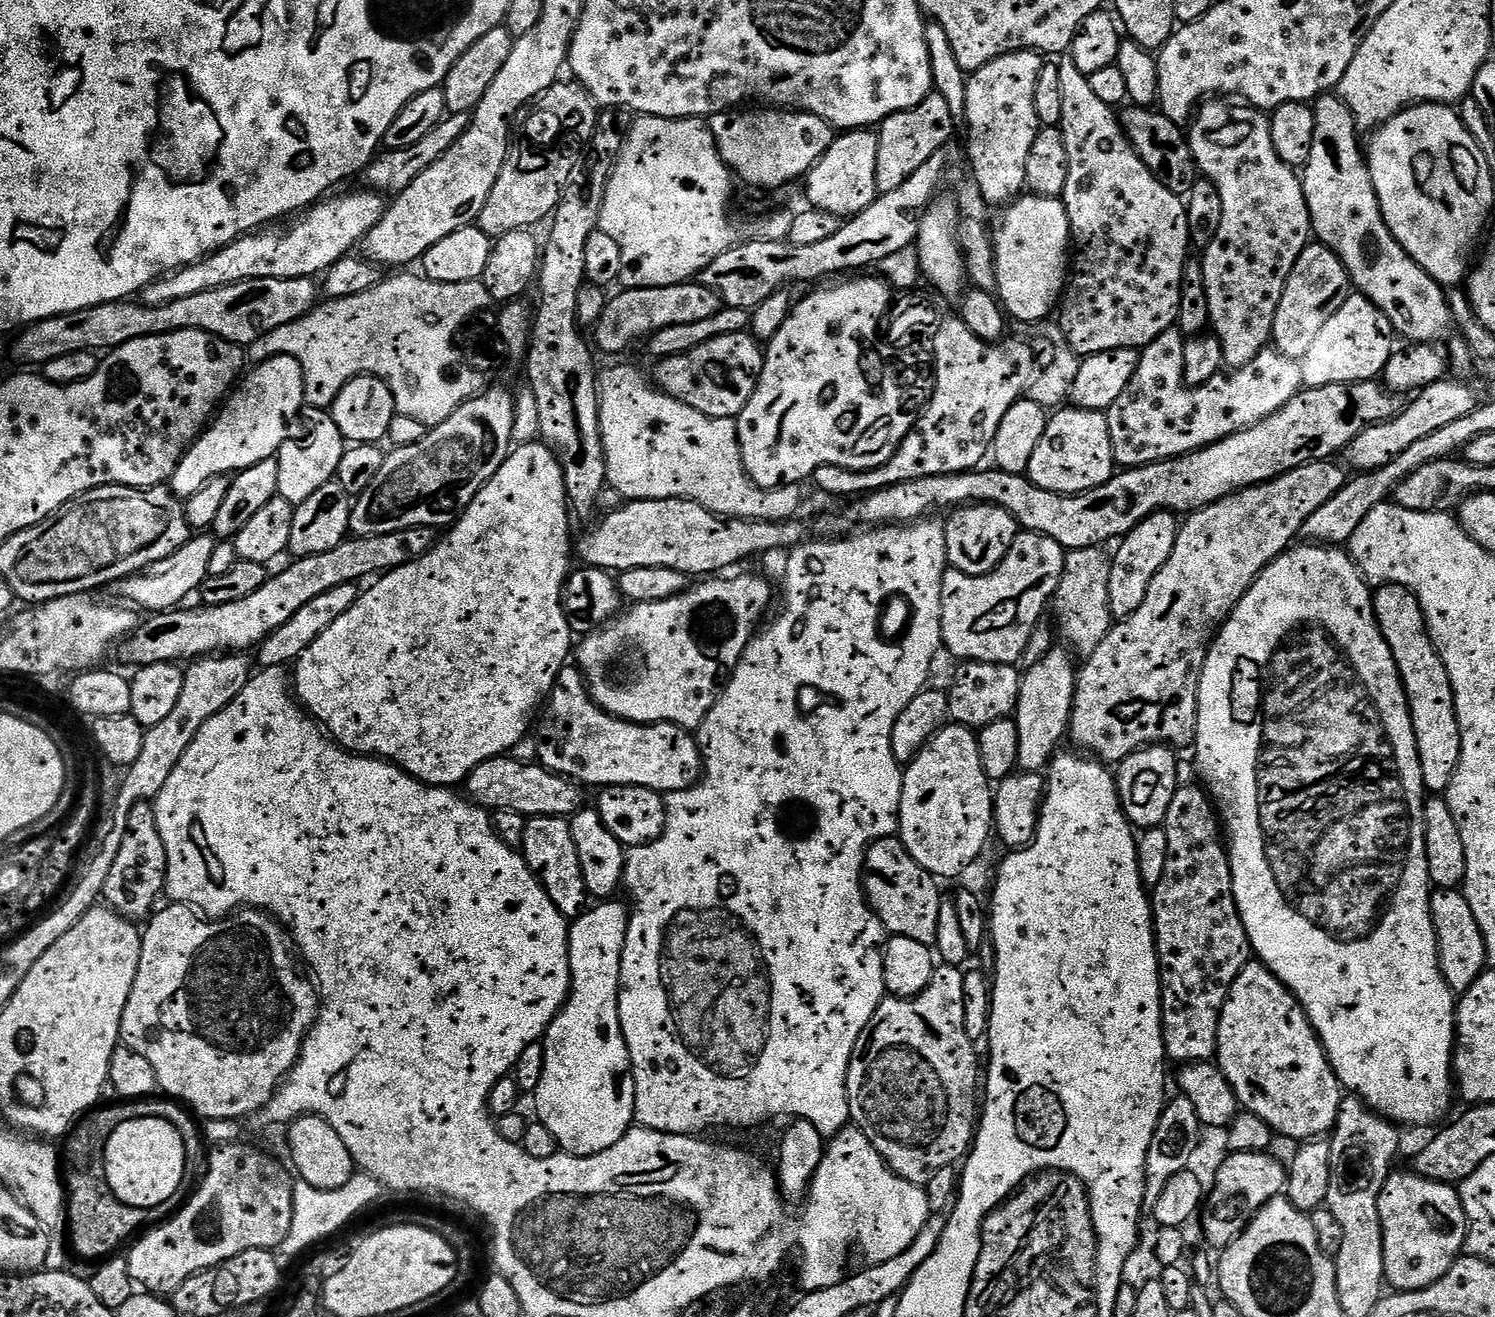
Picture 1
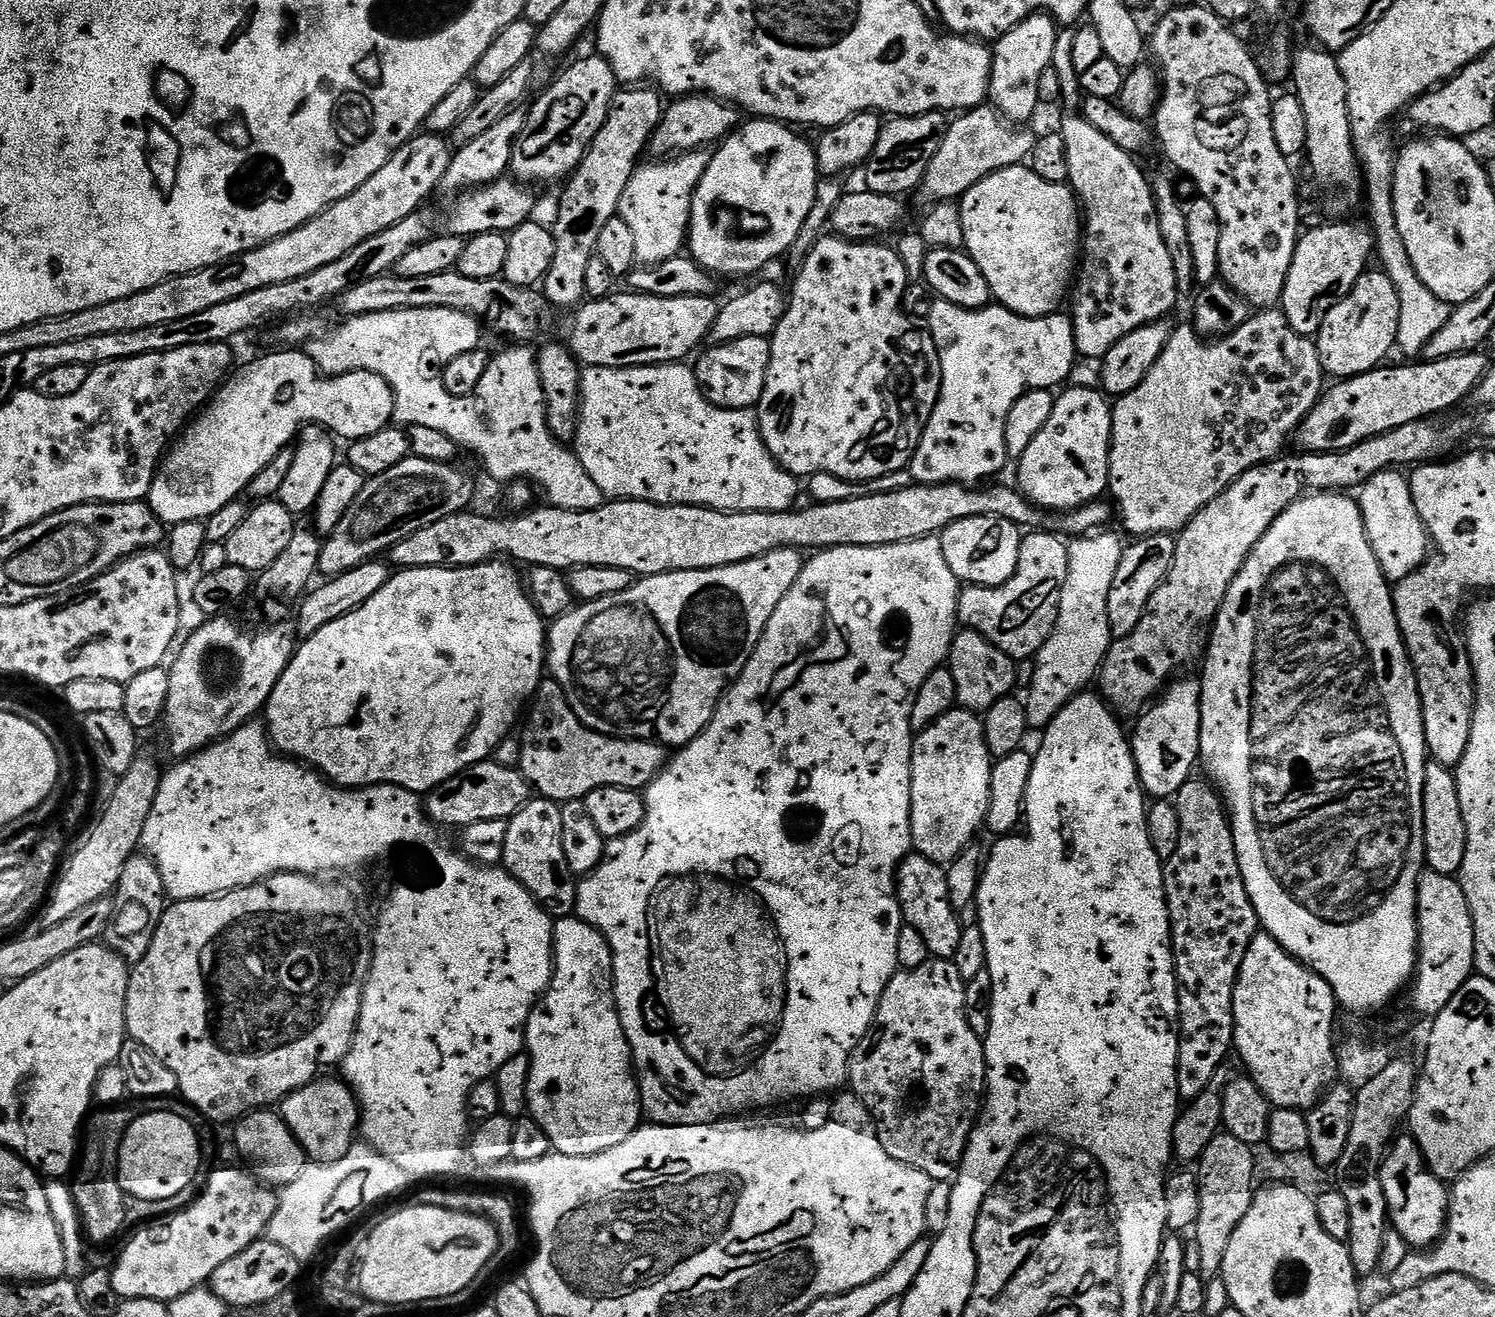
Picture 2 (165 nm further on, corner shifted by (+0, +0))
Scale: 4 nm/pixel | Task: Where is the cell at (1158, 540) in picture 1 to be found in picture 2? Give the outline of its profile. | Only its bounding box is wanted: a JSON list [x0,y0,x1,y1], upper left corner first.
[1106,311,1326,640]

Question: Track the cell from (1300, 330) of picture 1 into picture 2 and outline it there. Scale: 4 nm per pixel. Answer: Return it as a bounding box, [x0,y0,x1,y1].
[1279,222,1374,338]

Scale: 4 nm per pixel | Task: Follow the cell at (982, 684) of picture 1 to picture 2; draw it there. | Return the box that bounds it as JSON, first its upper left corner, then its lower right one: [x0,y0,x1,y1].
[946,630,1017,714]

